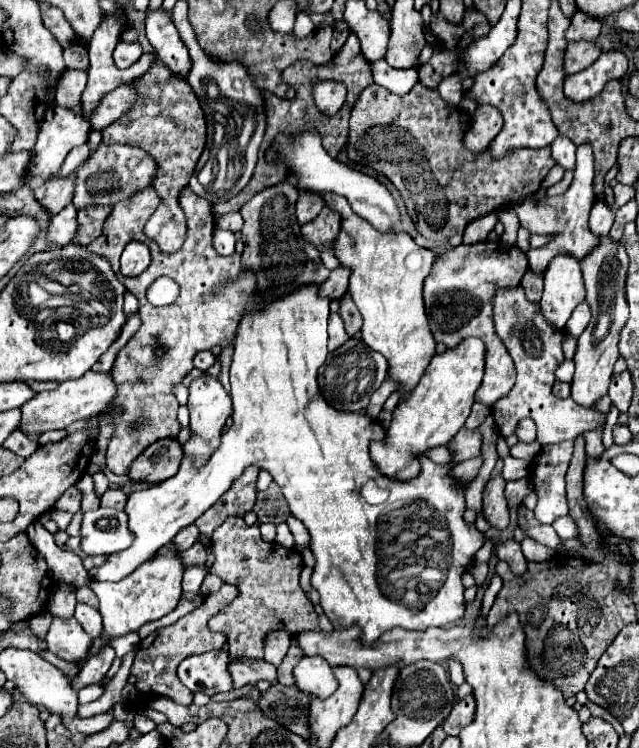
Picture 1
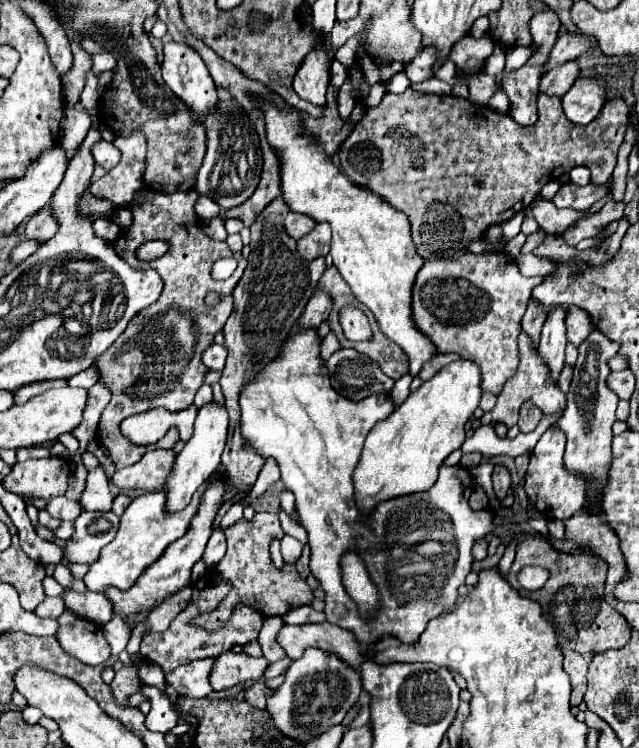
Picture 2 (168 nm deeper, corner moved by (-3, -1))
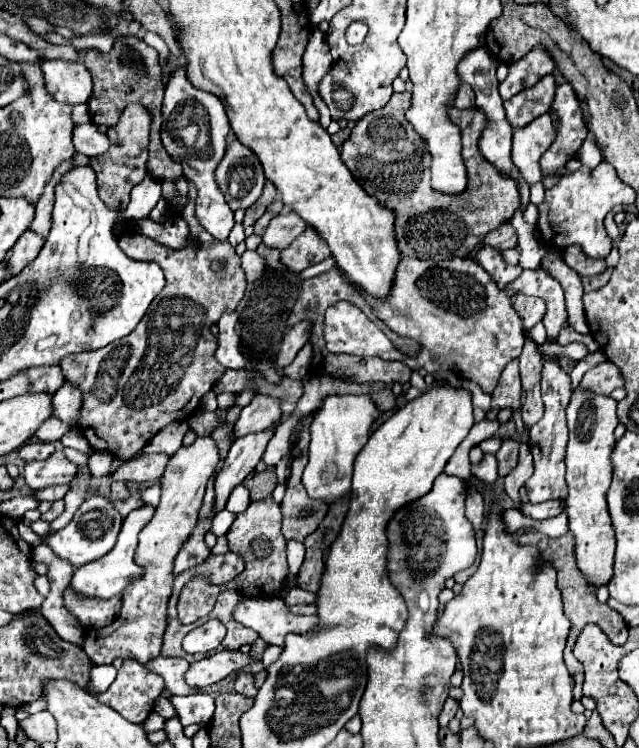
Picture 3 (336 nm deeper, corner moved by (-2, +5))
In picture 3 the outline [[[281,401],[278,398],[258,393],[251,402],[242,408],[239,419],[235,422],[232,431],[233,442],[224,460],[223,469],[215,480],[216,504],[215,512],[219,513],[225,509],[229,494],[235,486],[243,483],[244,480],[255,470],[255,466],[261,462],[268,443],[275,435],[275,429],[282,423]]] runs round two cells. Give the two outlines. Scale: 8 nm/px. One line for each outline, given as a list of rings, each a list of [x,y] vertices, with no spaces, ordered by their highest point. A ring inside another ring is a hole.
[[[258,393],[242,408],[232,431],[233,439],[249,433],[277,429],[282,423],[281,401],[278,398]]]
[[[275,429],[249,433],[242,438],[233,440],[230,450],[224,460],[223,469],[215,480],[216,504],[215,512],[225,509],[229,494],[235,486],[244,480],[255,470],[255,466],[261,462],[268,443],[275,435]]]

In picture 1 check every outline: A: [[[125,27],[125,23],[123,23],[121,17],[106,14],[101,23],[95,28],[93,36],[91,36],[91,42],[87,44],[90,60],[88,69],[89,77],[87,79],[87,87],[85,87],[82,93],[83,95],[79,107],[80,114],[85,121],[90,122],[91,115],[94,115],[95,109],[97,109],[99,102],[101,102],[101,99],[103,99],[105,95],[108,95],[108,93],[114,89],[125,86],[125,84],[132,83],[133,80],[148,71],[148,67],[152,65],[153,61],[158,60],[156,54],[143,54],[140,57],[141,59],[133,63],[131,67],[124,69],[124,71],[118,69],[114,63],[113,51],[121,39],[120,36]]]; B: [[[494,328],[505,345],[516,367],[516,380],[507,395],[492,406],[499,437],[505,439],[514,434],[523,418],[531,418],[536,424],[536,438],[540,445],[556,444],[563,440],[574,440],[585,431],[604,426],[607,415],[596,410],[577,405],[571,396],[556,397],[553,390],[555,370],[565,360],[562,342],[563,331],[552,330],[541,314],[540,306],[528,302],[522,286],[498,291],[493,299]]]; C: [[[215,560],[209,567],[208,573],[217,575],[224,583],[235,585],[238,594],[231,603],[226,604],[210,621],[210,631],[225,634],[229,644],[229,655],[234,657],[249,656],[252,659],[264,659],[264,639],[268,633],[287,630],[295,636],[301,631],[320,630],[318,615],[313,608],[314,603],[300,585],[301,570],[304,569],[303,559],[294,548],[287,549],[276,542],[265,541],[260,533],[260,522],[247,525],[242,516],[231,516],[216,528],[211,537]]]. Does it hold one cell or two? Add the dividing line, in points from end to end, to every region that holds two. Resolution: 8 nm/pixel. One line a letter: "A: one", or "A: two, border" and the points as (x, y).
A: one
B: one
C: one

